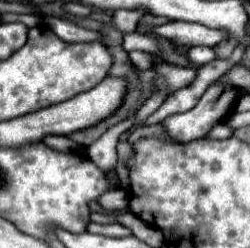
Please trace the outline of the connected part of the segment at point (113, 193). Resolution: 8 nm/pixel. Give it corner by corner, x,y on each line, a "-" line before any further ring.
112,189
101,195
98,203
104,209
120,209
128,205
127,193
122,189

